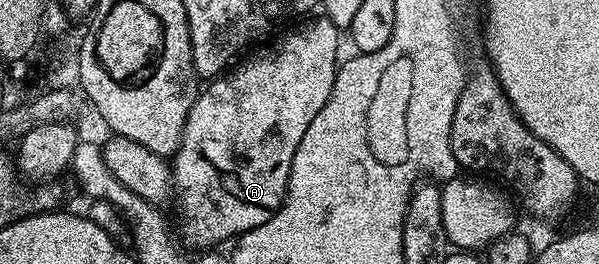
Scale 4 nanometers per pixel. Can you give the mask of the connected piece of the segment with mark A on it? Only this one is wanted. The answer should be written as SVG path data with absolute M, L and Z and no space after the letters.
M319 17L319 19L312 20L311 23L304 24L303 27L296 28L295 31L288 32L283 39L275 41L274 47L260 52L259 55L252 56L251 59L244 60L235 71L227 70L221 77L209 80L199 90L196 101L186 118L180 145L172 156L172 191L176 199L178 195L178 211L182 214L182 235L180 231L180 239L187 248L217 248L219 246L217 243L222 243L225 239L231 238L230 240L233 240L235 237L243 235L245 231L250 231L256 225L264 225L264 221L268 221L282 208L282 204L286 201L286 186L292 169L292 157L296 153L308 125L312 125L312 117L316 117L316 113L320 113L320 109L324 109L324 101L328 101L328 97L332 93L334 74L338 72L340 66L338 35L340 35L340 28L332 20Z

